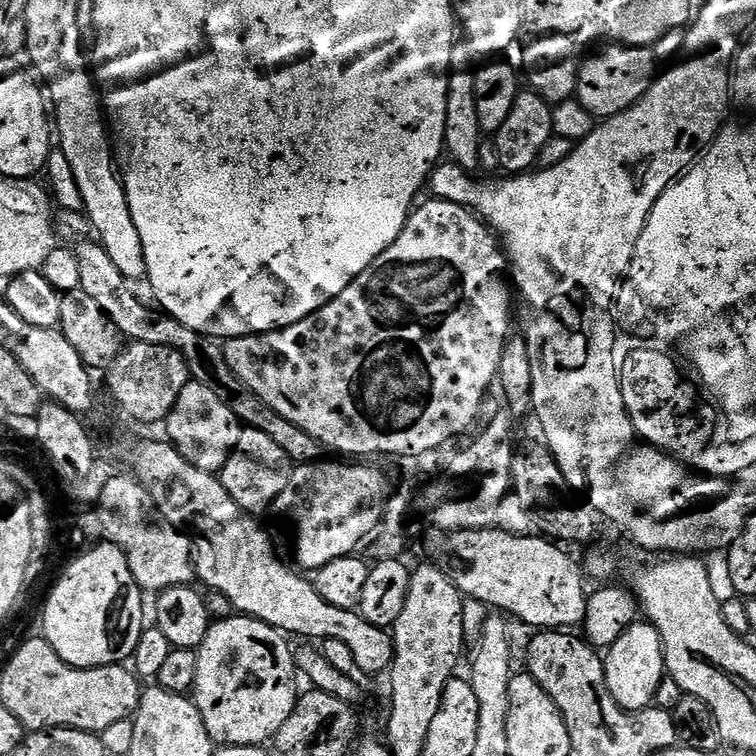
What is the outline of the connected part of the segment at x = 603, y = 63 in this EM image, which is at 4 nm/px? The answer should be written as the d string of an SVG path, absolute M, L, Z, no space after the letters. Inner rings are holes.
M631 46L605 48L608 48L605 52L593 51L581 63L580 74L576 78L575 99L595 118L617 116L627 108L634 107L648 92L649 86L658 75L658 61L648 48Z

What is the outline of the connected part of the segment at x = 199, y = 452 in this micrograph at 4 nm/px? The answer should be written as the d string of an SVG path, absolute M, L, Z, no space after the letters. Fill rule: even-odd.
M195 382L188 383L178 395L178 400L167 416L167 426L167 439L180 451L182 458L198 466L198 470L213 474L219 474L226 466L226 462L232 457L234 446L238 446L242 431L242 423L234 410L230 410L230 406L226 406L226 402L222 402L222 398L218 398L218 394L210 390L210 386Z

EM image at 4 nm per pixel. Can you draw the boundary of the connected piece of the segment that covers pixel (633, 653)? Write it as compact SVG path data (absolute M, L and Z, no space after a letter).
M647 622L632 624L626 630L626 634L622 634L622 638L618 638L618 642L614 642L614 646L607 649L603 661L606 670L606 686L610 690L614 702L618 702L618 706L622 706L626 712L641 712L644 708L653 707L658 686L663 682L666 675L664 644L660 641L658 630L653 624Z

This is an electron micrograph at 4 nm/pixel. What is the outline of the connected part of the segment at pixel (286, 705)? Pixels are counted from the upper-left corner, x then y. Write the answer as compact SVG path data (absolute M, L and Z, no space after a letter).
M234 614L229 620L209 623L206 638L196 652L198 672L191 695L196 709L202 714L202 722L213 745L264 746L271 741L274 734L278 734L278 730L282 730L282 722L290 718L298 699L298 669L293 645L288 643L290 640L285 633L272 628L266 622L255 620L253 616Z

